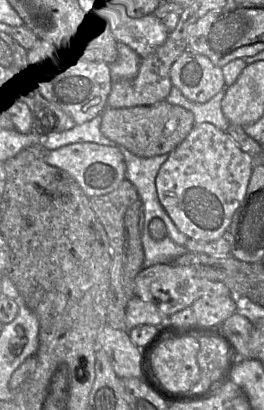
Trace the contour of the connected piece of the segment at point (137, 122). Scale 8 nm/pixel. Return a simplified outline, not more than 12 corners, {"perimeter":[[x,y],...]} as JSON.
{"perimeter":[[167,101],[105,108],[102,134],[139,157],[169,154],[195,125]]}

